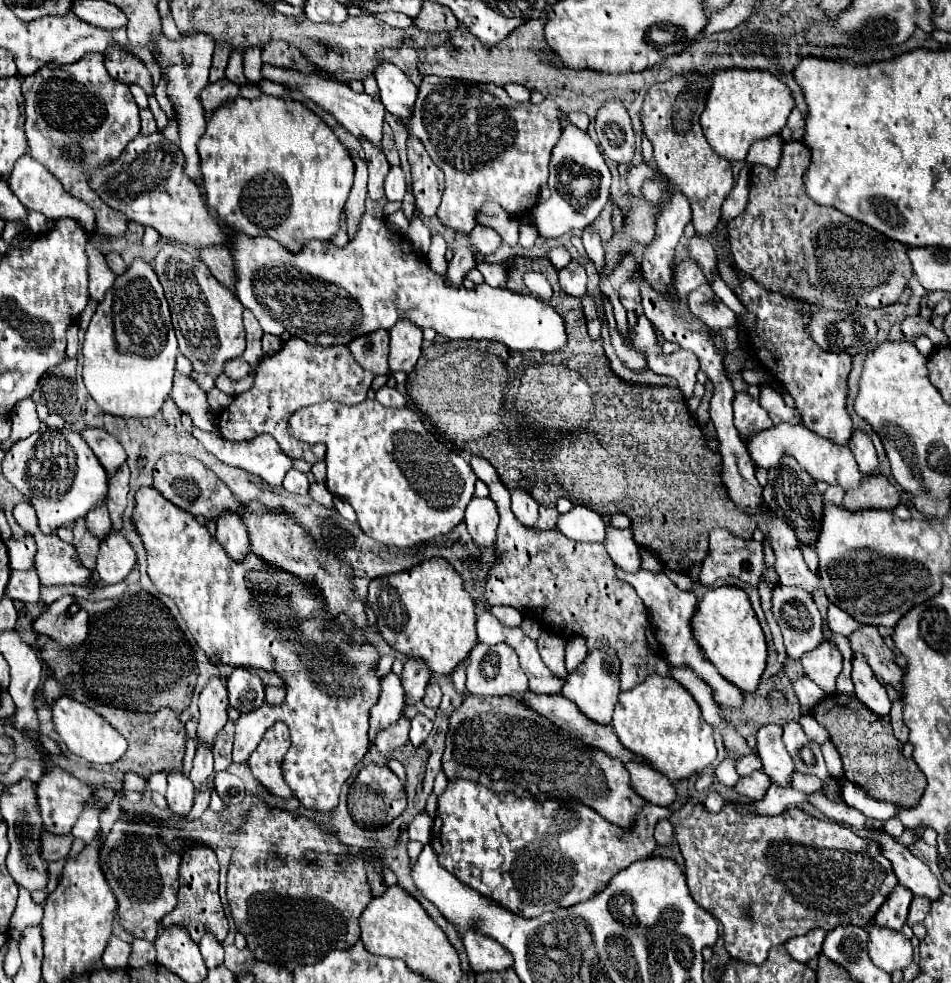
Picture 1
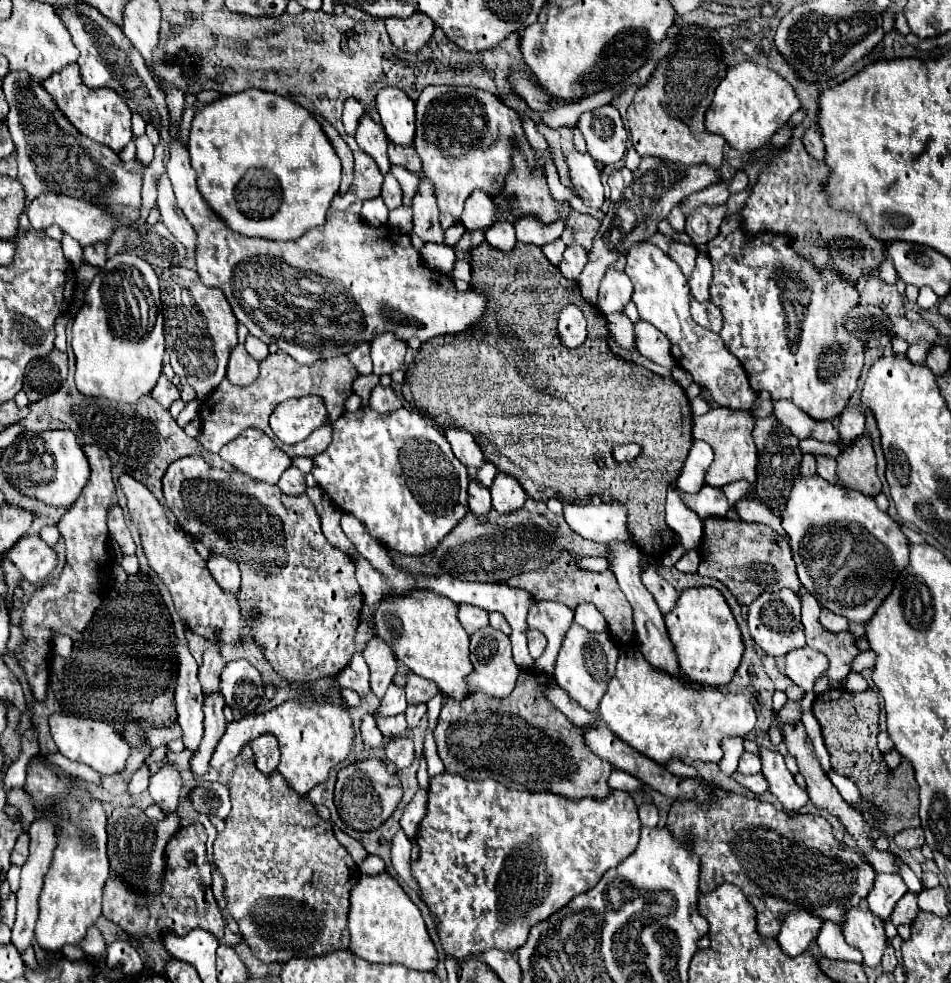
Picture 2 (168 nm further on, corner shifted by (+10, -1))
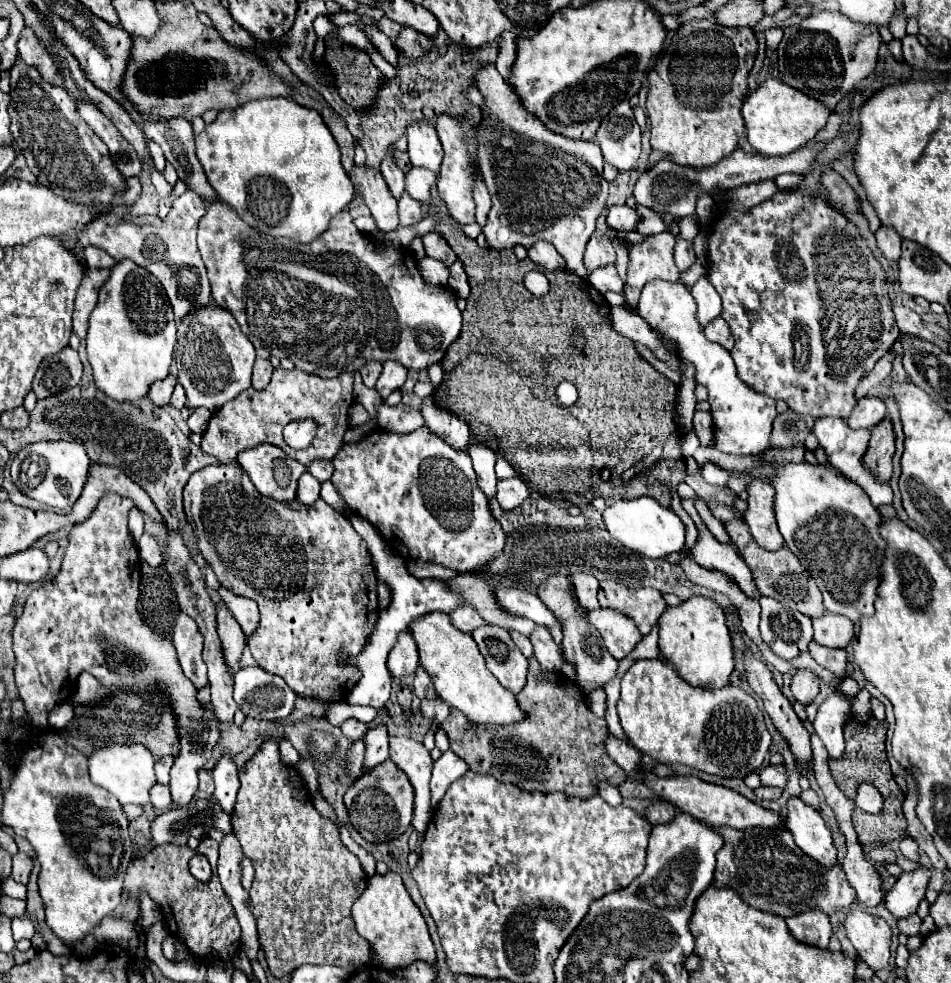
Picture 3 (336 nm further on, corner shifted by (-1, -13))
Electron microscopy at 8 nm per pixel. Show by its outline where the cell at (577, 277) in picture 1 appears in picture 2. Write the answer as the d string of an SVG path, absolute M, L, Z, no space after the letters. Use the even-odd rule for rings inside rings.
M569 244L567 250L563 252L563 260L559 264L559 270L565 278L577 280L577 276L583 272L585 264L589 262L589 250L583 248L581 244Z

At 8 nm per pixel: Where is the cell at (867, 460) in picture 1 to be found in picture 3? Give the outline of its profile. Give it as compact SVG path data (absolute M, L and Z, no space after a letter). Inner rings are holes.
M860 398L854 412L846 420L850 428L866 428L872 430L876 424L880 424L886 418L886 406L878 398Z

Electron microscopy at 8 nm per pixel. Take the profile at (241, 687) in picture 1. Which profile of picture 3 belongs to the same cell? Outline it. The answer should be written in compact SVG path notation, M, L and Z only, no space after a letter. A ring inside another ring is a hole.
M240 668L234 674L234 700L238 708L258 720L284 720L294 708L296 694L288 684L262 668Z

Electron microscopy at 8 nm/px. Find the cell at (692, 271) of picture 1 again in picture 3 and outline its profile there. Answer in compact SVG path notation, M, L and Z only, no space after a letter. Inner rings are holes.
M678 238L676 248L674 248L674 260L676 260L676 266L678 266L680 272L686 272L688 268L692 268L694 262L696 262L696 254L694 254L692 242Z

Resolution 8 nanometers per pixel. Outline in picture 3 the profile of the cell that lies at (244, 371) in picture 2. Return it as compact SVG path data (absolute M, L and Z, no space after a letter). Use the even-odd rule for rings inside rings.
M256 358L256 364L254 364L254 372L252 372L252 388L256 390L262 390L270 384L270 378L272 378L272 364L270 360L264 360L264 358Z

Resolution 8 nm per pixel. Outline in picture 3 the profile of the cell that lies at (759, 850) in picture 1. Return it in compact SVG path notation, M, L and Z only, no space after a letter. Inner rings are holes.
M716 828L716 832L722 836L724 846L716 856L718 864L712 884L716 888L732 888L746 904L758 910L782 918L790 918L806 910L834 914L840 908L850 908L858 900L842 866L838 862L832 868L816 864L816 860L800 852L786 828Z

